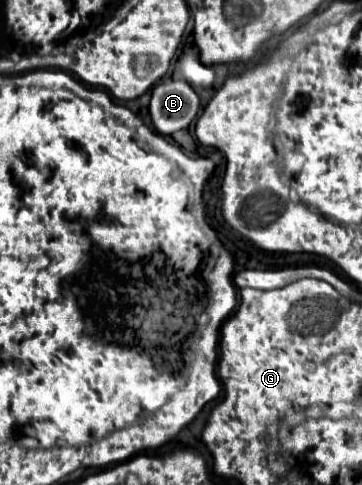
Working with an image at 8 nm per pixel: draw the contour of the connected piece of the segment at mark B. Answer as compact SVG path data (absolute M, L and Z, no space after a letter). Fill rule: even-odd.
M165 79L163 83L155 85L151 91L151 103L149 103L149 114L154 129L161 135L173 135L179 129L187 129L189 123L197 117L199 111L199 97L185 81L173 81Z

